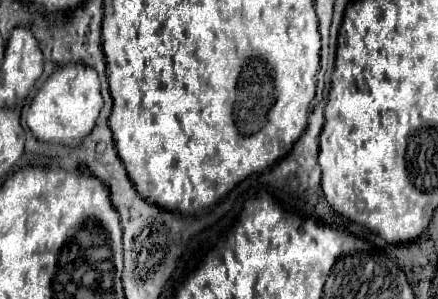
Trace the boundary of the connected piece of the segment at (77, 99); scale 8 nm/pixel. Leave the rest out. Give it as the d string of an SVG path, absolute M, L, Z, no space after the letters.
M67 62L55 68L55 72L45 80L45 84L31 100L27 112L27 126L37 140L75 146L91 132L101 106L103 98L99 92L99 78L95 70L91 70L91 66L87 64Z

